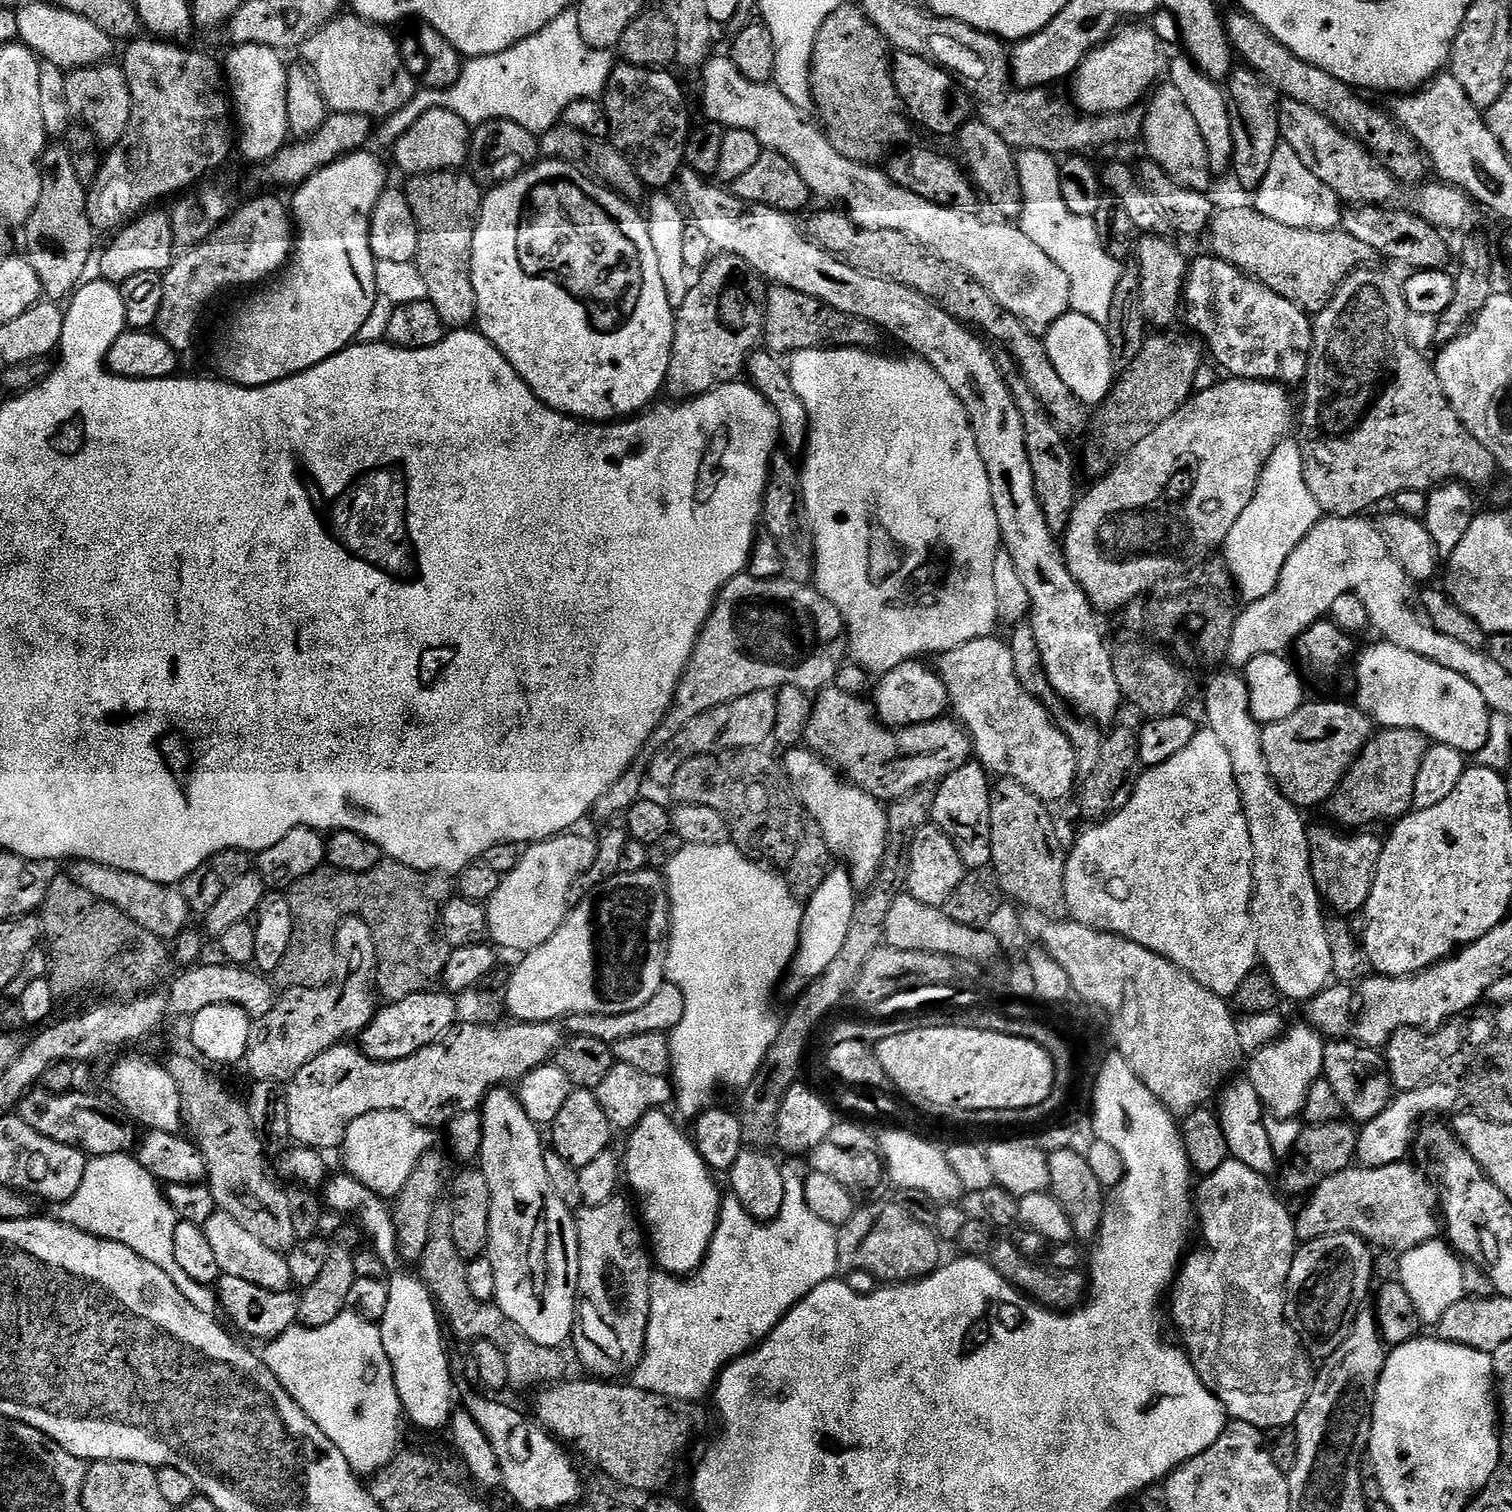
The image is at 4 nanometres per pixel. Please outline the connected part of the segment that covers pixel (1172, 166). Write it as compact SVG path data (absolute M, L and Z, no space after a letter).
M1171 82L1162 84L1151 93L1147 101L1148 108L1143 109L1142 145L1144 144L1145 150L1148 151L1147 159L1162 166L1164 173L1182 186L1199 192L1208 192L1214 173L1208 164L1206 142L1202 142L1202 133L1194 123L1194 114L1190 114L1190 109L1186 107L1180 91Z

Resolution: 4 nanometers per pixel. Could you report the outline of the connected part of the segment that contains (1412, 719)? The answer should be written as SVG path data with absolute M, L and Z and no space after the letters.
M1375 642L1364 653L1359 653L1356 664L1356 697L1355 703L1381 729L1405 728L1411 732L1419 732L1433 745L1445 744L1463 754L1475 754L1486 746L1490 734L1490 709L1486 706L1486 698L1478 691L1478 686L1470 682L1470 678L1462 678L1454 670L1446 670L1446 666L1438 666L1438 662L1430 662L1430 658L1422 658L1419 654L1410 654L1410 650L1402 650L1387 642Z

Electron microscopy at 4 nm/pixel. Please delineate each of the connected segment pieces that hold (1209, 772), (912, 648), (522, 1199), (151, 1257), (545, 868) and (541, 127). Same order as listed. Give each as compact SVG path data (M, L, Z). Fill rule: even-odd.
M1197 730L1194 734L1194 738L1190 738L1189 745L1187 745L1181 753L1174 754L1174 758L1170 758L1158 766L1141 771L1140 780L1136 783L1136 789L1130 798L1130 802L1126 802L1126 806L1122 806L1122 810L1112 813L1107 820L1102 820L1088 826L1088 829L1077 838L1076 845L1074 845L1073 848L1071 845L1067 857L1066 880L1064 882L1064 906L1067 915L1071 917L1075 923L1081 924L1082 926L1090 926L1096 932L1109 932L1115 936L1126 938L1130 942L1138 942L1138 946L1146 946L1154 954L1158 954L1162 958L1174 962L1174 966L1186 970L1186 974L1190 974L1190 978L1194 978L1194 982L1206 986L1206 990L1210 990L1214 994L1218 994L1225 998L1235 997L1236 988L1242 986L1242 981L1244 981L1250 973L1257 971L1260 951L1258 950L1258 942L1256 941L1256 924L1252 921L1252 863L1254 862L1254 846L1250 842L1250 826L1246 822L1246 814L1242 810L1242 802L1240 801L1240 795L1238 794L1238 786L1234 782L1234 766L1230 766L1230 754L1226 754L1226 750L1223 748L1221 740L1219 740L1213 732Z
M815 348L791 353L789 360L792 361L787 361L786 367L790 382L808 411L807 451L802 460L804 466L802 464L799 469L799 495L802 497L802 512L812 530L815 544L814 587L839 610L844 619L851 663L873 672L873 677L879 678L908 660L928 658L924 656L936 658L958 646L966 646L966 642L986 638L997 631L994 558L1002 545L986 466L982 466L982 454L978 454L962 402L958 402L954 390L950 390L950 386L938 378L926 361L919 358L895 360L892 356L876 355L880 354L862 348Z
M497 1086L489 1092L488 1097L482 1105L482 1142L478 1155L478 1167L480 1171L486 1174L486 1182L490 1186L490 1238L488 1239L488 1250L486 1255L493 1263L494 1282L496 1283L495 1303L506 1314L506 1318L510 1318L524 1331L530 1338L534 1338L534 1342L538 1342L542 1346L550 1346L551 1348L560 1348L564 1343L571 1341L574 1336L576 1327L576 1305L578 1297L578 1274L580 1273L580 1247L578 1246L578 1230L576 1229L576 1218L573 1209L566 1206L566 1202L562 1202L562 1198L558 1198L558 1194L554 1194L554 1186L550 1186L550 1177L546 1174L546 1144L540 1141L541 1129L531 1120L530 1115L526 1114L519 1095L511 1087Z
M135 1155L91 1157L86 1174L82 1174L78 1194L59 1205L54 1216L61 1224L70 1224L86 1234L97 1236L99 1240L116 1240L122 1246L130 1246L134 1254L146 1258L146 1262L154 1262L154 1266L163 1270L190 1306L198 1306L202 1314L217 1315L217 1293L207 1284L194 1282L194 1278L189 1278L182 1266L174 1262L174 1230L178 1223L176 1211L170 1206L160 1181L140 1165Z
M561 834L548 840L537 840L521 851L518 866L514 866L514 870L510 870L510 874L501 879L498 890L494 890L492 899L486 904L488 934L493 945L527 954L554 938L556 931L564 925L564 919L570 911L568 899L572 896L572 887L575 889L579 885L580 877L586 874L586 870L590 870L590 866L594 866L596 857L596 840L593 837L572 835L576 834Z
M575 11L563 12L554 22L547 24L538 34L510 46L510 50L502 50L493 56L474 56L463 61L460 77L446 89L429 88L417 91L413 100L406 102L402 110L383 117L374 132L375 143L380 143L388 150L395 149L398 138L426 114L431 108L448 108L458 118L465 120L470 126L484 123L486 120L509 120L518 122L526 130L534 133L550 130L561 123L566 106L575 100L594 100L603 97L606 82L614 67L614 56L611 51L594 49L583 41L578 30L578 18Z

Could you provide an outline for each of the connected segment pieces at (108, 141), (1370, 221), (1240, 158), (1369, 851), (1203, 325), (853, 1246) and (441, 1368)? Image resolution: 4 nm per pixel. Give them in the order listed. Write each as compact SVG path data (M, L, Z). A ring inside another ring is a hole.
M105 62L89 68L74 68L66 75L66 106L69 117L90 129L96 135L100 146L117 144L130 126L130 86L126 74L119 63Z
M1348 206L1342 212L1342 230L1350 234L1350 238L1358 238L1358 242L1366 242L1370 250L1377 256L1385 256L1388 260L1397 260L1405 264L1408 270L1440 270L1448 260L1448 248L1439 231L1428 224L1415 211L1403 212L1397 206Z
M1240 66L1226 81L1226 95L1230 110L1230 134L1234 138L1230 172L1236 175L1242 187L1255 190L1259 188L1262 178L1266 178L1266 170L1270 170L1270 158L1274 158L1274 150L1282 142L1278 93L1257 72L1247 66Z
M1314 823L1309 827L1310 862L1308 865L1314 878L1314 886L1319 890L1323 903L1329 909L1332 907L1333 913L1352 918L1363 913L1366 902L1370 898L1370 890L1374 886L1376 863L1384 849L1384 840L1376 837L1372 833L1375 831L1372 830L1356 830L1351 834L1345 834L1335 827L1332 828Z
M1205 254L1189 263L1182 316L1188 319L1191 331L1202 341L1207 355L1209 352L1228 371L1225 373L1229 377L1293 386L1299 385L1308 373L1308 355L1312 349L1309 313L1217 256Z
M868 1204L857 1207L850 1222L838 1229L838 1262L843 1271L865 1272L885 1285L922 1280L941 1267L942 1241L931 1227L912 1218L902 1205Z
M396 1272L392 1276L392 1280L387 1281L388 1289L390 1290L390 1302L386 1302L386 1314L382 1314L382 1318L378 1321L380 1325L380 1333L382 1334L382 1346L386 1346L386 1354L390 1358L390 1366L394 1370L394 1382L396 1383L396 1389L400 1395L400 1407L403 1415L408 1416L417 1424L420 1428L425 1428L426 1431L432 1432L435 1428L440 1428L449 1423L454 1411L454 1405L452 1405L452 1396L454 1397L454 1381L452 1379L452 1369L450 1367L450 1352L447 1352L444 1348L428 1348L428 1308L424 1305L424 1296L426 1300L426 1285L419 1275L413 1274L412 1276L408 1272Z

